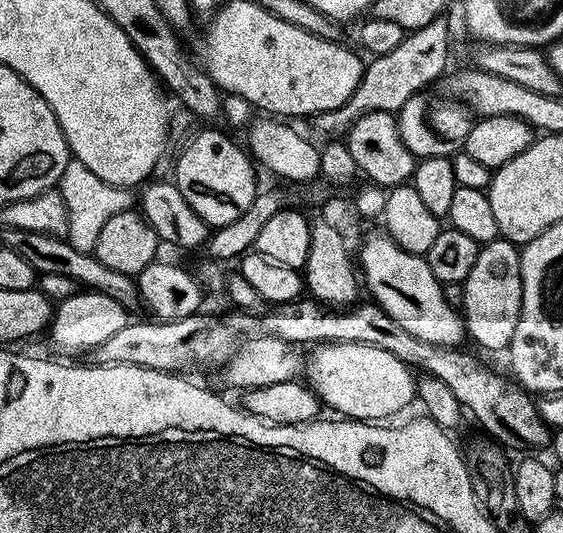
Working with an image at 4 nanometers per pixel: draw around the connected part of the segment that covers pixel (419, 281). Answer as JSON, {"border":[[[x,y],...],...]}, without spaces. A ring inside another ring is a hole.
{"border":[[[387,235],[381,237],[368,237],[364,241],[364,246],[360,249],[360,265],[364,268],[364,277],[362,273],[362,281],[368,284],[368,289],[372,292],[374,300],[380,304],[380,309],[397,325],[400,329],[405,329],[409,333],[410,338],[417,342],[426,344],[438,344],[451,346],[452,340],[452,317],[454,311],[449,303],[446,303],[446,295],[444,294],[444,286],[434,275],[434,271],[430,271],[430,263],[423,256],[415,253],[407,253],[402,251]]]}

